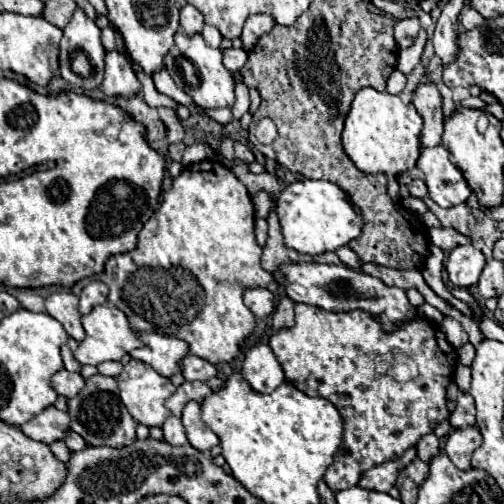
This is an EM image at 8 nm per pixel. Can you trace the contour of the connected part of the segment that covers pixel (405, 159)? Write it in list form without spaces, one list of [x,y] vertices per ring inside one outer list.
[[[362,88],[352,100],[350,112],[342,130],[342,146],[358,170],[366,174],[398,176],[416,166],[420,156],[420,130],[422,116],[414,104],[406,104],[400,96],[378,92],[374,88]]]

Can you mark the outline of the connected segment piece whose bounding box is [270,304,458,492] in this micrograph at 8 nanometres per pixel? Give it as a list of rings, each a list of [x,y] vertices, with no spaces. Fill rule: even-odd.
[[[296,304],[294,328],[278,330],[270,338],[270,348],[290,384],[304,394],[330,400],[344,418],[344,446],[338,448],[334,464],[324,474],[324,482],[334,492],[356,486],[368,468],[400,458],[408,448],[416,446],[424,434],[434,432],[440,422],[450,418],[446,388],[454,378],[458,354],[446,340],[442,328],[424,316],[398,326],[394,332],[384,332],[380,320],[360,308],[352,312],[326,312],[316,306]]]

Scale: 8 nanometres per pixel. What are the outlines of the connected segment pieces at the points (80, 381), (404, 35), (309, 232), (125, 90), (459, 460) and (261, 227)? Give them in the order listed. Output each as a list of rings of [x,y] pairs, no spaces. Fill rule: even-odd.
[[[60,370],[56,372],[56,376],[52,376],[52,386],[60,396],[66,396],[66,398],[74,398],[84,388],[84,384],[86,380],[80,374],[72,374],[68,370]]]
[[[406,18],[406,20],[398,20],[396,26],[394,26],[394,38],[396,38],[396,44],[400,50],[408,48],[414,44],[416,36],[418,36],[418,30],[420,30],[420,22],[418,18]]]
[[[296,180],[288,184],[278,200],[276,214],[282,226],[284,244],[300,254],[324,254],[328,250],[336,250],[350,240],[358,238],[362,232],[362,216],[352,208],[348,196],[328,180]]]
[[[116,50],[106,54],[106,76],[100,88],[106,96],[122,98],[134,98],[140,92],[140,82],[136,80],[128,62]]]
[[[476,426],[452,430],[444,444],[444,452],[456,464],[456,468],[470,470],[470,456],[480,444],[482,440],[480,440],[480,432],[476,432]]]
[[[256,218],[256,220],[254,220],[254,228],[256,228],[256,240],[258,240],[258,246],[264,248],[266,240],[268,240],[268,226],[266,226],[266,220],[264,220],[264,218]]]

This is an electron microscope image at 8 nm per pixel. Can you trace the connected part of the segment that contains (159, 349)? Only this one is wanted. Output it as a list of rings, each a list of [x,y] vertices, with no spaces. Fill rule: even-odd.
[[[140,334],[144,342],[142,348],[132,352],[132,358],[150,364],[162,376],[174,376],[182,372],[180,362],[190,354],[188,342],[174,338],[174,336],[160,336],[160,334]]]

